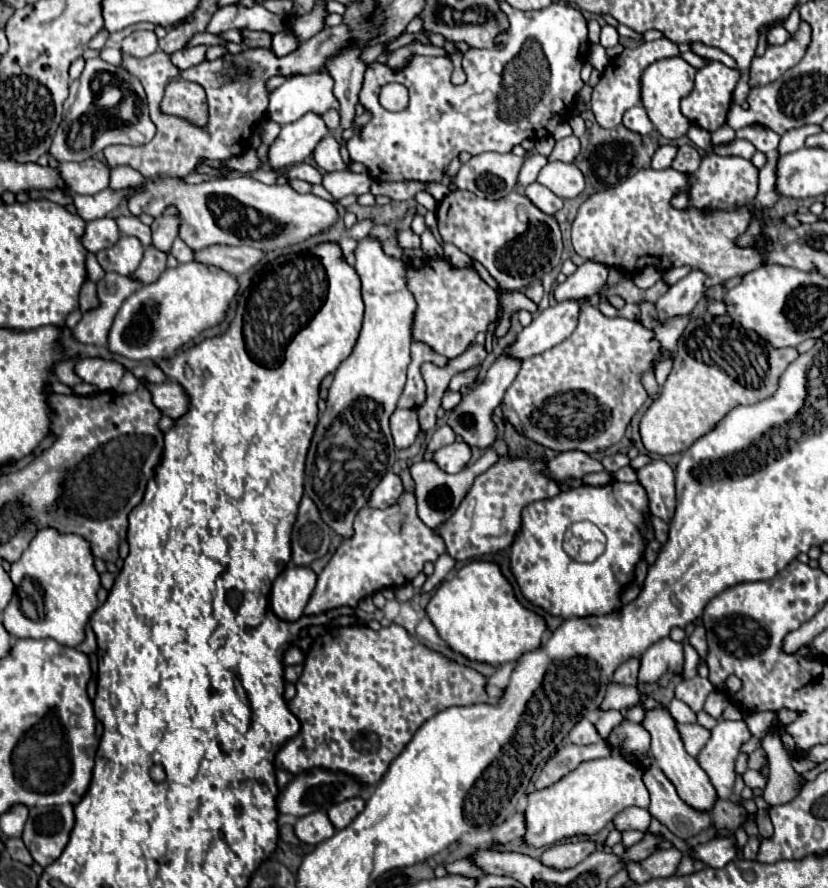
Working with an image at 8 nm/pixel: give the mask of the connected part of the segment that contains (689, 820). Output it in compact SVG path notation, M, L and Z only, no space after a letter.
M657 766L645 770L643 782L647 784L647 790L651 794L651 816L665 824L675 836L687 840L713 826L711 814L707 810L697 810L685 804L671 780L667 780L667 776L663 776Z

